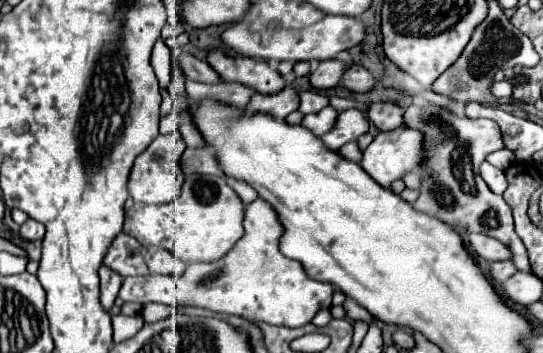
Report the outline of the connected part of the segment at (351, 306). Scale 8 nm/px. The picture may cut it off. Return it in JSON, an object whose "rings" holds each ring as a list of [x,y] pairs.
{"rings":[[[347,297],[347,301],[345,301],[343,307],[347,311],[347,319],[363,319],[363,321],[369,321],[369,323],[377,321],[375,317],[371,317],[371,313],[367,309],[359,307],[359,303],[355,303],[355,299],[351,299],[351,297]]]}

